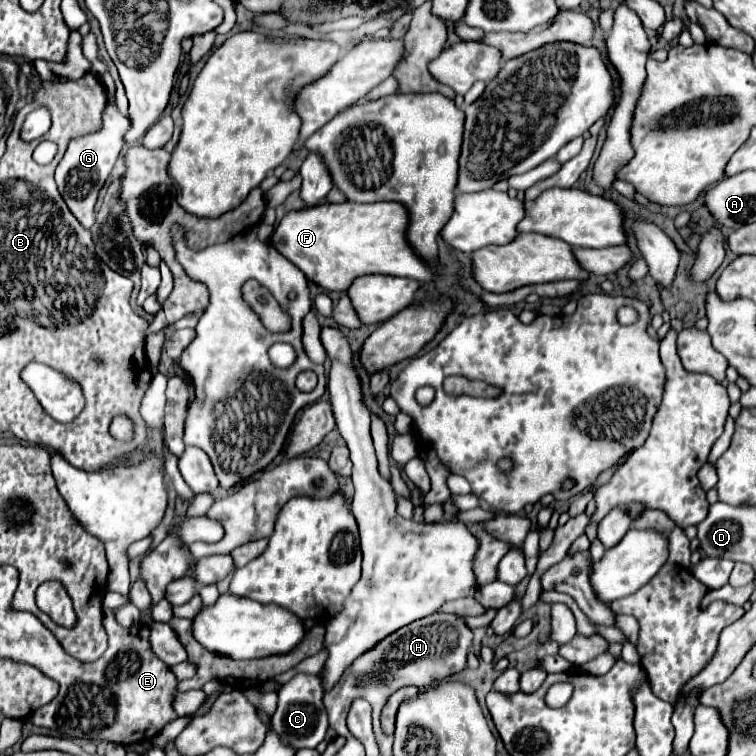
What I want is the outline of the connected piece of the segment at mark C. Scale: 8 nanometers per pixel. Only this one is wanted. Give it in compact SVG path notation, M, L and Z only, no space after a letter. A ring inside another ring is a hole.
M297 674L287 684L283 684L283 688L279 690L279 704L271 718L271 724L277 736L281 738L281 742L285 742L285 746L291 746L293 750L315 748L325 738L329 724L327 724L323 696L325 696L325 690L319 676Z

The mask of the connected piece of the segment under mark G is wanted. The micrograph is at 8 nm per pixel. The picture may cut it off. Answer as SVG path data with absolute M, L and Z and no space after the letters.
M107 104L105 112L103 112L103 118L101 118L101 128L97 132L73 138L67 146L67 152L65 152L63 160L59 162L59 166L55 170L55 182L57 182L57 188L59 188L65 204L69 206L73 216L87 230L95 224L97 194L103 188L107 176L111 174L111 170L113 170L113 166L119 158L119 152L125 144L123 134L129 130L129 126L131 126L129 118L123 116L115 104Z

